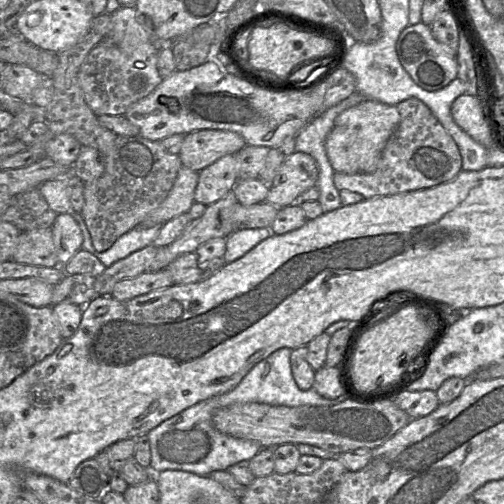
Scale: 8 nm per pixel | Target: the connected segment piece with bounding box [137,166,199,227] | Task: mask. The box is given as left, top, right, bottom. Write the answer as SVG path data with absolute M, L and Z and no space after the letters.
M182 166L166 199L137 227L163 225L174 217L188 213L195 202L199 172Z

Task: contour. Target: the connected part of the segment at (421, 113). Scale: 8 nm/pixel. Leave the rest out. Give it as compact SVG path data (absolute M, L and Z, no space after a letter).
M409 98L396 105L400 123L386 142L377 168L370 173L335 172L335 187L361 194L365 199L390 196L434 187L455 178L462 170L462 159L453 138L430 109L419 99Z

